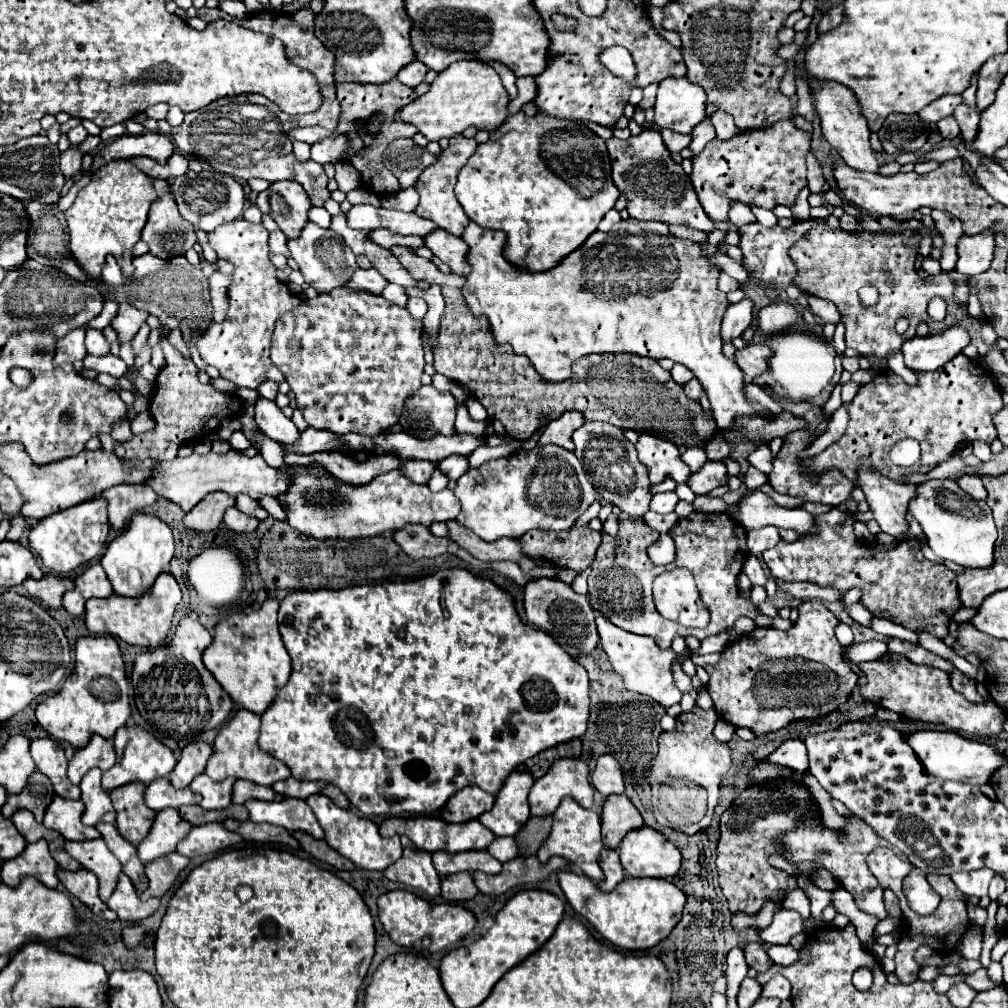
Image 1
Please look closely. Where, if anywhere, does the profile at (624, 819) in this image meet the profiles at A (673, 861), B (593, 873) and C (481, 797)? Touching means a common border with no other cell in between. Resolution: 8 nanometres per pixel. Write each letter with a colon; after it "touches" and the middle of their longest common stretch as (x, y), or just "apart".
A: touches (628, 833)
B: touches (601, 832)
C: apart

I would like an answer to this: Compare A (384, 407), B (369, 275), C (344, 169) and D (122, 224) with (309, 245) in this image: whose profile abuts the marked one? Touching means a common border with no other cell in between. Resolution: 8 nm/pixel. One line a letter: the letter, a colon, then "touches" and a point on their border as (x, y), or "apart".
A: touches (329, 292)
B: touches (351, 276)
C: apart
D: apart

